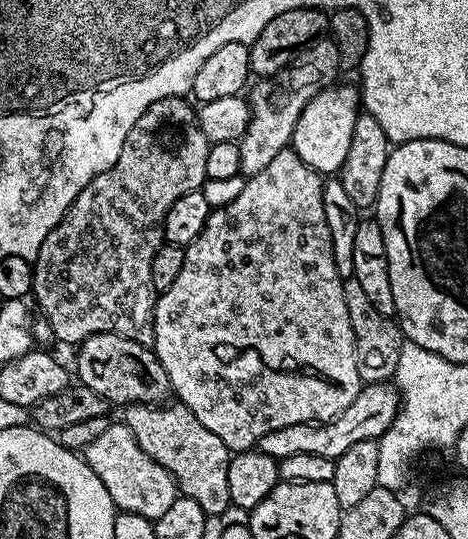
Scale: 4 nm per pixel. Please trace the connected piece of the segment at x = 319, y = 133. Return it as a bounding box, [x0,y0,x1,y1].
[289,83,361,174]

